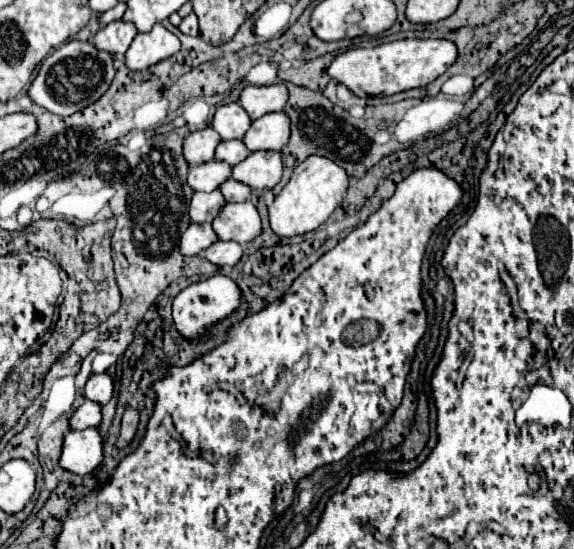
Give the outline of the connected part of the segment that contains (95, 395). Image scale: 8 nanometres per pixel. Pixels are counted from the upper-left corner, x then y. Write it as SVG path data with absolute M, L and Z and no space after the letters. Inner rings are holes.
M93 374L83 388L83 396L97 404L107 404L113 396L113 380L107 374Z

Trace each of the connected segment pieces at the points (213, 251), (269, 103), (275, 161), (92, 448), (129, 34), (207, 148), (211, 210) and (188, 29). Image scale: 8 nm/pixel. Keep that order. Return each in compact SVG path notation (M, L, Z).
M217 240L213 246L209 246L205 250L205 258L215 264L215 266L235 266L241 258L243 250L237 242L223 242L223 240Z
M271 84L271 86L245 86L239 104L245 108L251 120L257 120L271 112L281 112L287 104L287 88L285 84Z
M251 152L233 168L233 180L247 184L253 190L273 188L281 180L283 162L279 152Z
M87 428L81 432L69 432L63 440L63 452L59 458L59 466L75 472L75 474L89 474L93 472L103 460L103 438L99 436L97 428Z
M115 20L97 32L93 42L95 46L99 46L99 50L107 50L111 54L119 54L119 52L123 54L131 46L135 36L137 36L137 28L133 22Z
M211 126L199 132L191 132L183 142L183 156L189 164L203 164L213 160L215 146L221 142L219 134Z
M219 190L213 192L195 192L189 204L191 222L213 222L213 218L225 206L225 198Z
M191 12L189 16L183 18L183 22L179 24L179 30L183 34L189 34L189 36L199 36L199 26L197 26L197 16Z

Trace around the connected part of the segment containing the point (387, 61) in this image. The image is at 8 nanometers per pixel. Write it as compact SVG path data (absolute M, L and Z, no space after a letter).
M395 40L385 42L375 48L357 48L339 54L327 74L347 86L355 96L369 98L369 96L389 96L409 88L423 88L439 78L457 58L457 50L453 42L447 40Z

